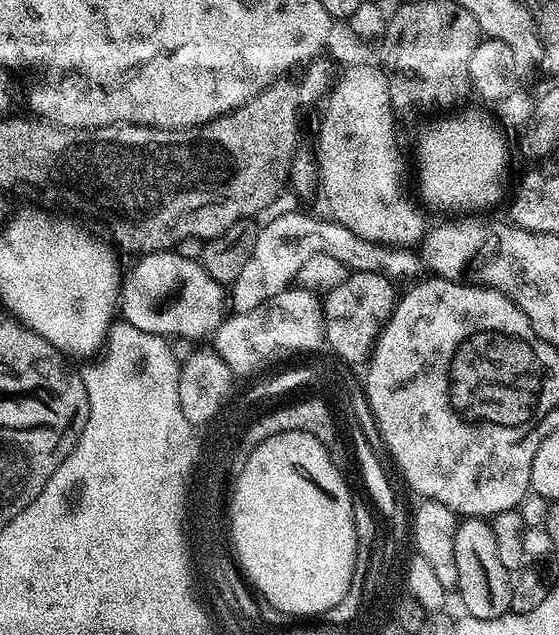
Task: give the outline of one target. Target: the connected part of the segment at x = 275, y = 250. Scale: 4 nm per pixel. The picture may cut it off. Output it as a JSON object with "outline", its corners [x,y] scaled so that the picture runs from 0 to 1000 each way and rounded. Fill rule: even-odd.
{"outline":[[[526,331],[465,357],[460,387],[453,387],[445,413],[438,413],[431,431],[424,431],[424,438],[410,449],[411,490],[419,494],[445,494],[445,488],[460,488],[460,482],[481,476],[481,469],[522,452],[535,439],[538,419],[546,419],[551,406],[560,406],[560,400],[569,397],[596,400],[596,406],[617,413],[630,428],[682,431],[703,444],[714,444],[719,435],[739,433],[750,422],[750,409],[735,398],[741,395],[733,389],[660,381],[599,346],[569,346],[549,334]]]}

